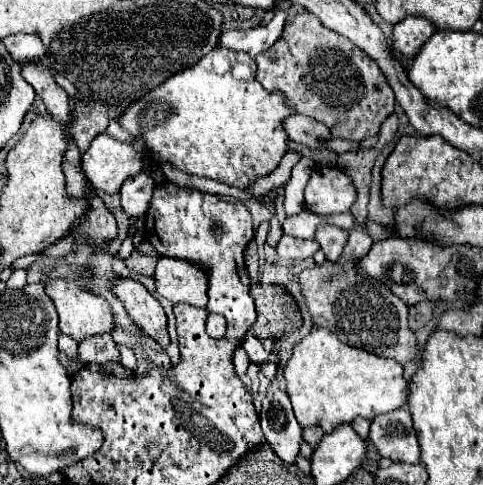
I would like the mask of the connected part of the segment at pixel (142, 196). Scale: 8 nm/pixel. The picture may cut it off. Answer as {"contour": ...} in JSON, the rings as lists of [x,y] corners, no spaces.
{"contour":[[[145,172],[127,178],[121,186],[121,206],[125,212],[129,216],[143,216],[151,204],[153,188],[155,180]]]}

